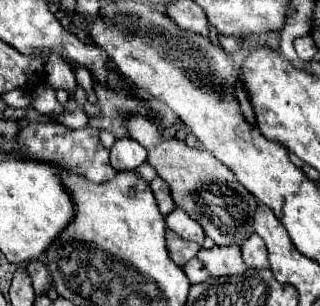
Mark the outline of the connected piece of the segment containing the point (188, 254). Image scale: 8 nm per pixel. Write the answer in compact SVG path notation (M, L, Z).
M166 229L166 247L168 247L168 253L170 253L172 261L176 265L184 265L192 257L196 257L200 245L198 243L190 243L186 239L178 239L178 235L174 235L174 231Z

